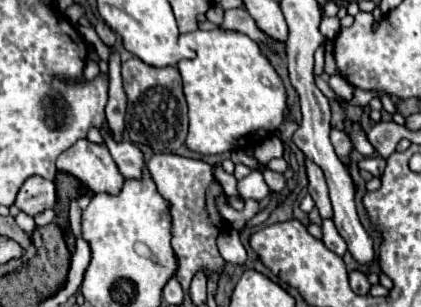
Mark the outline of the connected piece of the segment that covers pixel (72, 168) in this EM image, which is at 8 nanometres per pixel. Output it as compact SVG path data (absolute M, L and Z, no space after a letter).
M80 139L64 151L56 161L56 169L74 175L92 187L94 193L118 193L124 183L118 167L114 167L114 159L110 159L110 151L88 139Z

